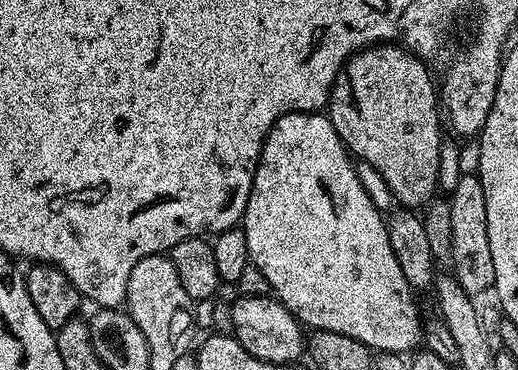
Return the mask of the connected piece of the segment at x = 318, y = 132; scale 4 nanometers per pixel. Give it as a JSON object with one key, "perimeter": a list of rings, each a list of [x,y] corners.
{"perimeter":[[[298,112],[285,114],[271,128],[271,132],[266,136],[261,149],[261,159],[255,172],[251,196],[247,200],[243,229],[249,252],[248,261],[257,266],[259,272],[263,272],[263,276],[267,276],[270,291],[294,314],[298,322],[313,330],[327,330],[339,332],[343,336],[351,336],[355,340],[367,344],[370,350],[387,354],[405,354],[409,352],[413,345],[418,345],[422,341],[423,317],[421,318],[420,312],[417,311],[418,295],[409,286],[406,277],[403,276],[395,251],[391,248],[391,242],[388,239],[386,219],[377,210],[366,189],[363,188],[363,184],[360,183],[354,159],[347,153],[345,143],[342,142],[337,129],[333,127],[333,122],[329,119],[328,113]]]}

